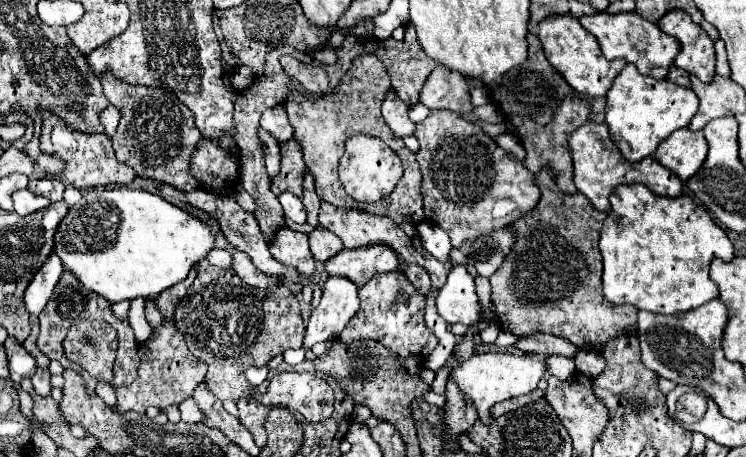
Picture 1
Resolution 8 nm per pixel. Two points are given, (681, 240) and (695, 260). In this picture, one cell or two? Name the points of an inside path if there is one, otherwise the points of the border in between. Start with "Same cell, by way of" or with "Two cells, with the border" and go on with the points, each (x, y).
Same cell, by way of (688, 253)

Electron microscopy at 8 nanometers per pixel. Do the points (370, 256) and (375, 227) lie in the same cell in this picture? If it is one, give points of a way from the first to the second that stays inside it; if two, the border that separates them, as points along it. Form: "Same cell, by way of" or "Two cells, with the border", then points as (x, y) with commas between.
Two cells, with the border (344, 248), (356, 249), (373, 246), (374, 244), (383, 244), (398, 253), (402, 266)

